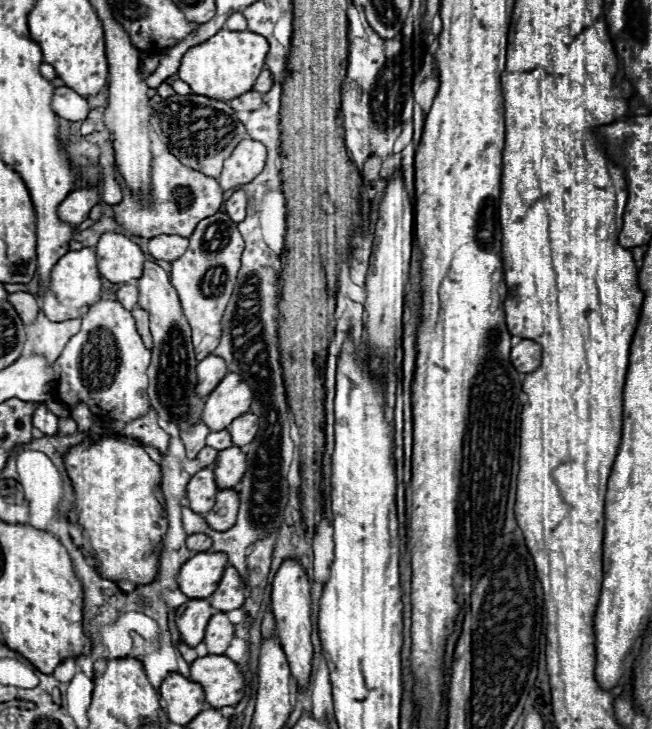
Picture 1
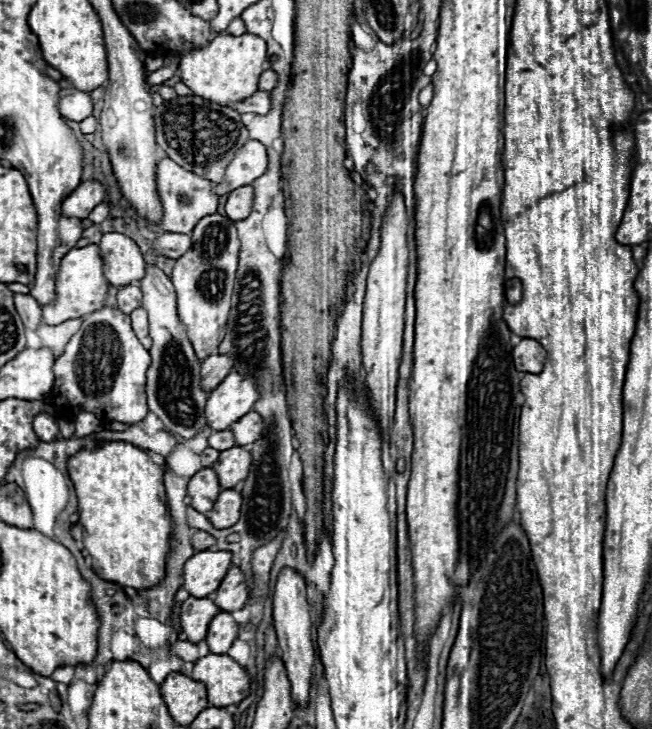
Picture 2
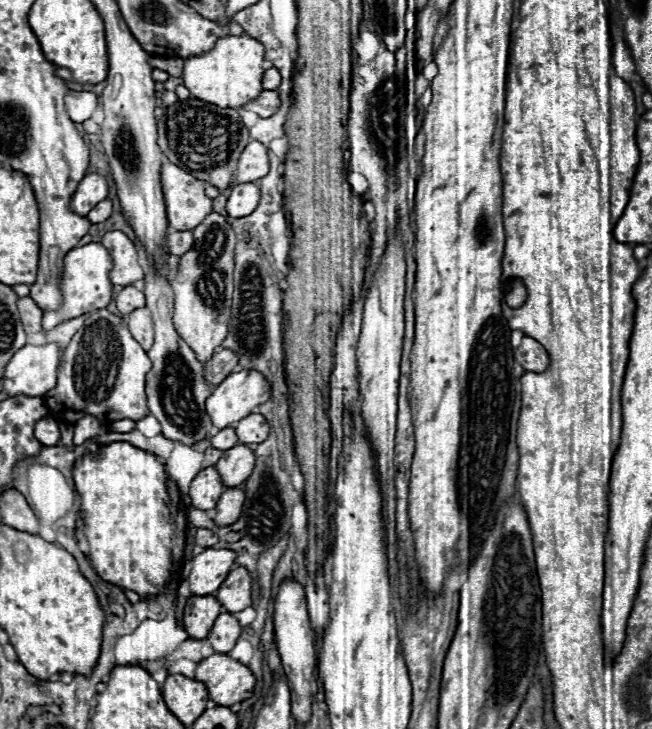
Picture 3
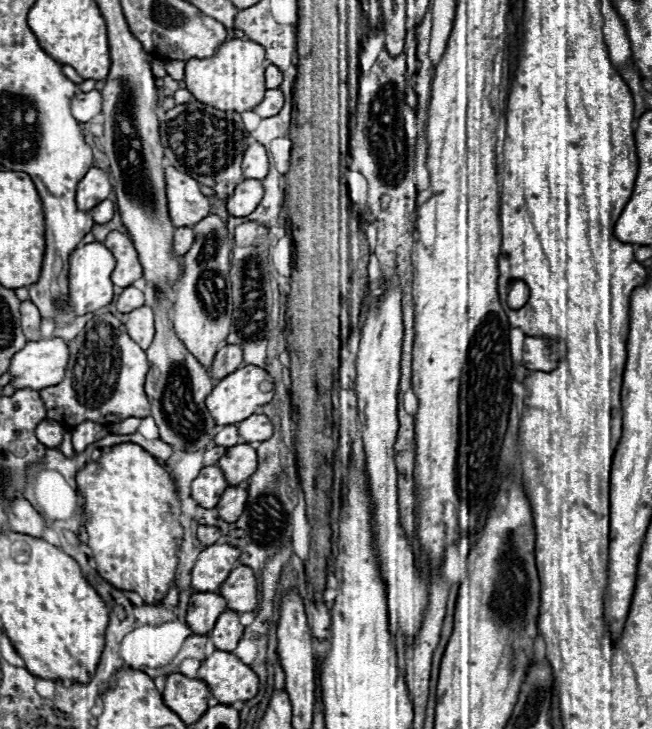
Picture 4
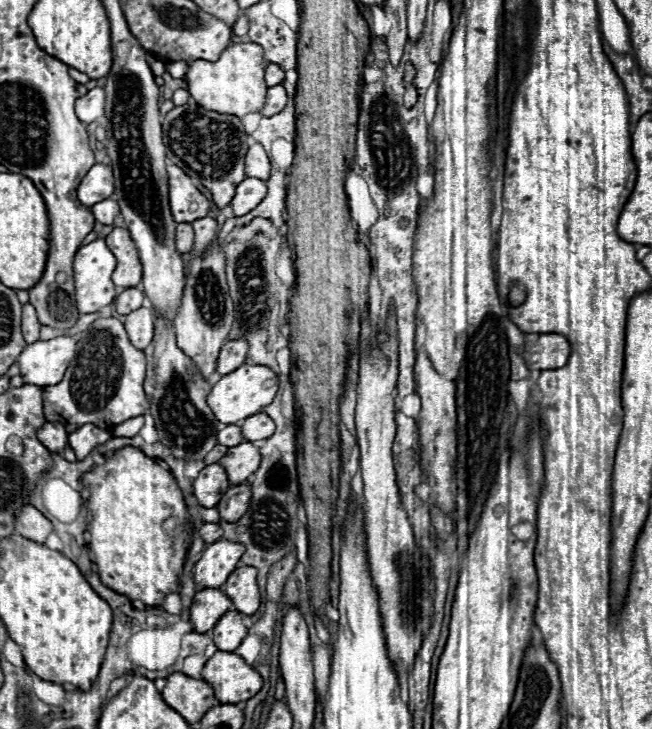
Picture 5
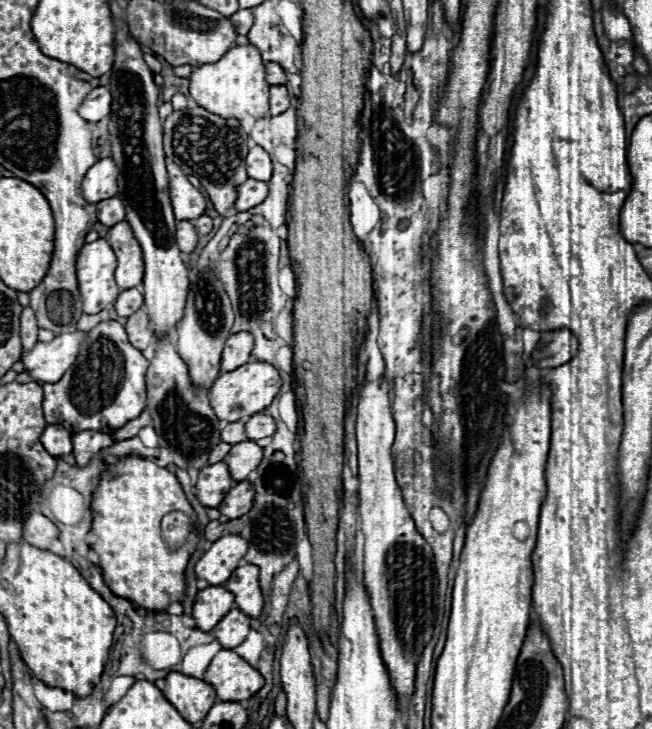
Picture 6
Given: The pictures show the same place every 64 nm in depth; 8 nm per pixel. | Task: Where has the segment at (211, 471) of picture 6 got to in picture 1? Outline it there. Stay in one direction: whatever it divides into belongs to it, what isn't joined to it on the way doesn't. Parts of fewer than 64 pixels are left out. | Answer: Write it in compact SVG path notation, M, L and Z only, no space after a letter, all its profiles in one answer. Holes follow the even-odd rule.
M204 468L200 472L196 472L190 482L188 482L188 492L186 498L190 502L190 508L196 514L204 514L208 512L208 508L212 508L212 496L216 496L216 482L214 482L214 472Z

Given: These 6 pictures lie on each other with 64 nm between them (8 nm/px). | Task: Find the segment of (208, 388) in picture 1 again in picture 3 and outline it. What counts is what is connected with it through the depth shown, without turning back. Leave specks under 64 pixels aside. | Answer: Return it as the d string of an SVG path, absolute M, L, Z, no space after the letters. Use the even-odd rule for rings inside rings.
M220 350L216 352L206 364L204 364L204 378L208 384L216 386L220 384L220 380L224 380L224 376L232 374L234 368L238 364L238 354L232 350Z

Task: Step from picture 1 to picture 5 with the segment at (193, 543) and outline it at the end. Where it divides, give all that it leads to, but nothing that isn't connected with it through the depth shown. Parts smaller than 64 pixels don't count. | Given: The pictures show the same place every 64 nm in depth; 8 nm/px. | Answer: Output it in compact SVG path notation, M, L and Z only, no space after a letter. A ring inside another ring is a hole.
M204 524L200 530L198 530L200 538L206 542L206 544L214 544L216 540L222 538L222 528L218 524Z

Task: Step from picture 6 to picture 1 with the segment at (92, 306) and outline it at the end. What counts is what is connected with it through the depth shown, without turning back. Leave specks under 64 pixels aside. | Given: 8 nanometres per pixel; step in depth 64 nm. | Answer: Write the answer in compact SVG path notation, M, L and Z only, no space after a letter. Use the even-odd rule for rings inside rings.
M92 248L68 252L56 262L56 266L50 272L50 286L46 294L42 296L42 304L44 304L42 310L52 322L64 322L70 318L78 318L84 312L88 312L92 304L100 300L100 292L102 292L102 278L96 268L96 252Z

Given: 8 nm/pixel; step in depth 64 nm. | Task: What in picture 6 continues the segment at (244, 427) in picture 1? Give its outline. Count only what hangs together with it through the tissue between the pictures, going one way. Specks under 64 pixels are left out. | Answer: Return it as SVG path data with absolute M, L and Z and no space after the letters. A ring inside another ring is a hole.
M254 414L248 422L246 422L246 436L248 440L260 440L260 438L268 438L276 432L276 422L272 420L272 416L266 414Z

